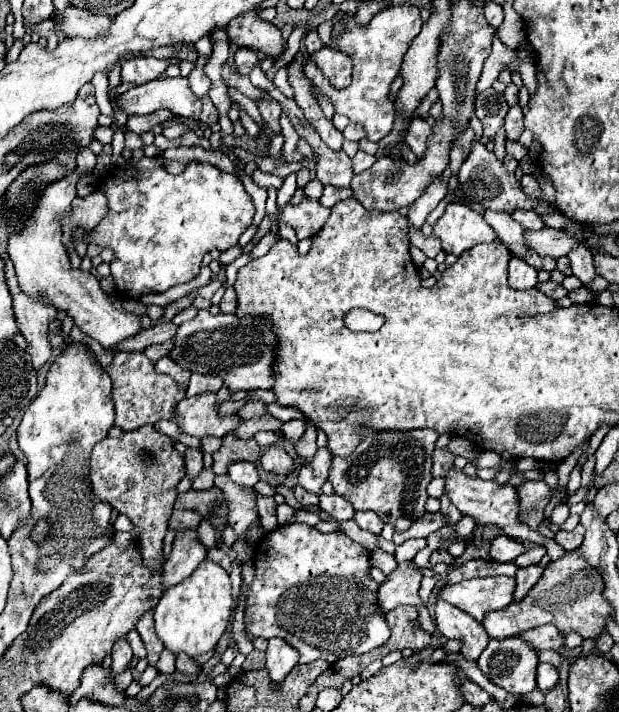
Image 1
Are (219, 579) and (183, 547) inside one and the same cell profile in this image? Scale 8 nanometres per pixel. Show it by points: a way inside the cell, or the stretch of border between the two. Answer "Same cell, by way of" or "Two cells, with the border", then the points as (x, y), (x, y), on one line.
Two cells, with the border (163, 591), (183, 583), (183, 580), (189, 578), (197, 569), (197, 566), (206, 559)

